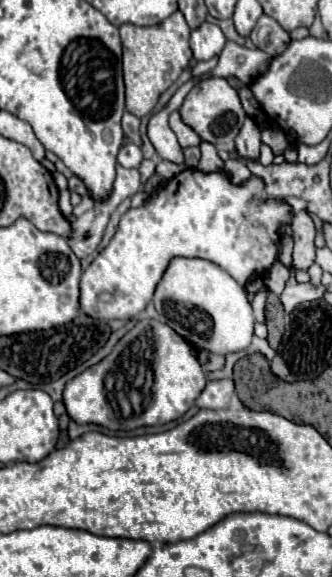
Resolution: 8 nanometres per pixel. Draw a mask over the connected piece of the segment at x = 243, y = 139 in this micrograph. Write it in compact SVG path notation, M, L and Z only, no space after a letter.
M247 118L239 136L235 138L235 146L239 150L241 158L259 158L259 146L261 146L261 134L253 118Z

